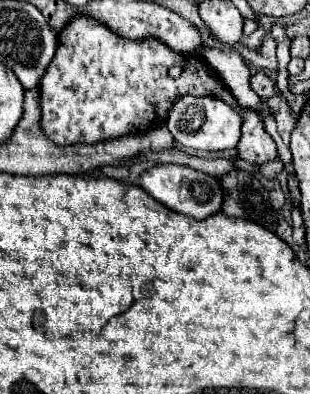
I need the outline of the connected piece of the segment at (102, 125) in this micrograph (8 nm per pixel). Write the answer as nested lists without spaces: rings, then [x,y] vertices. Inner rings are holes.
[[[74,16],[60,32],[58,32],[58,50],[54,60],[50,62],[42,82],[38,84],[40,90],[40,128],[42,132],[56,142],[56,146],[70,146],[70,144],[92,144],[104,142],[106,138],[122,138],[126,134],[142,134],[148,128],[160,126],[166,122],[174,102],[182,96],[216,96],[222,98],[228,106],[238,110],[242,118],[242,136],[238,142],[238,158],[250,164],[264,164],[278,158],[276,144],[272,136],[266,132],[262,116],[258,112],[242,112],[240,104],[228,92],[228,88],[218,78],[216,70],[204,62],[202,56],[186,58],[174,50],[170,50],[158,38],[142,38],[142,40],[126,40],[116,36],[108,26],[98,22],[90,16]],[[172,66],[180,66],[182,74],[178,78],[170,78],[168,70]]]

